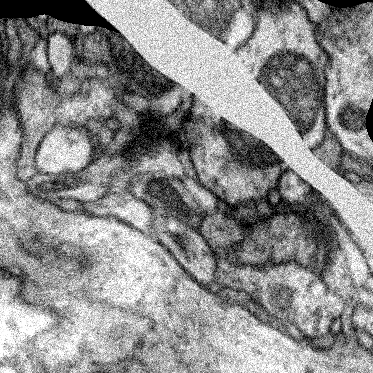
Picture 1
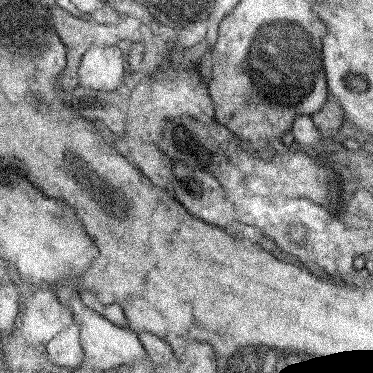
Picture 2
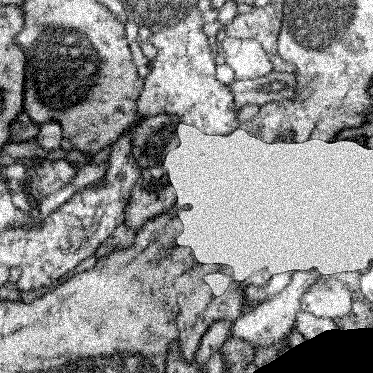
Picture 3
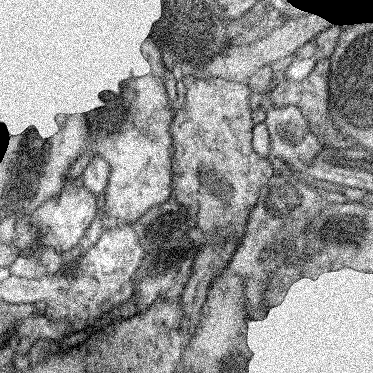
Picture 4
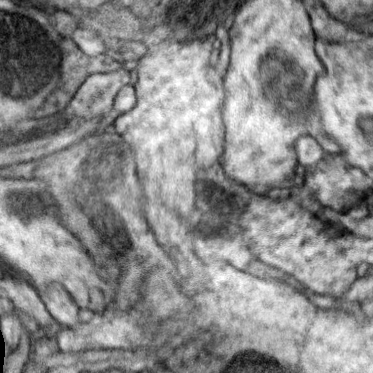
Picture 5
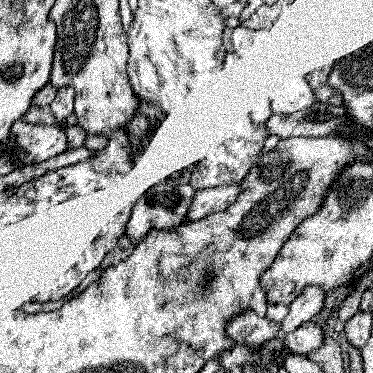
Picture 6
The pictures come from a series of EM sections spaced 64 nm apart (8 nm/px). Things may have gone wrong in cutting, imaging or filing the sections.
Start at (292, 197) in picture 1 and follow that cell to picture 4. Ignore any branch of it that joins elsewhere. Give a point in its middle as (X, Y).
(96, 178)

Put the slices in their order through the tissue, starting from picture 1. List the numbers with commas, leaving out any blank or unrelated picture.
1, 2, 3, 6, 5, 4

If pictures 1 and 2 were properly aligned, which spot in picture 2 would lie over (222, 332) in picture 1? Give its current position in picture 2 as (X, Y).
(231, 270)

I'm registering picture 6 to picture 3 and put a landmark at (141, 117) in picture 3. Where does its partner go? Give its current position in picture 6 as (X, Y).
(136, 94)

